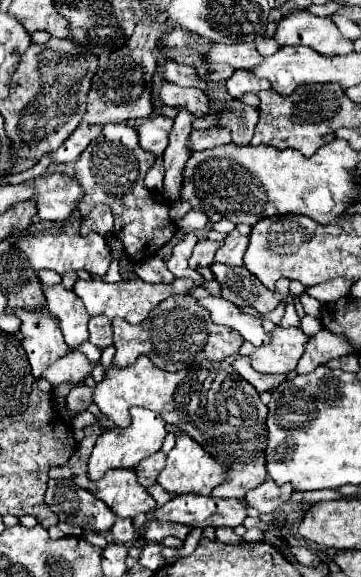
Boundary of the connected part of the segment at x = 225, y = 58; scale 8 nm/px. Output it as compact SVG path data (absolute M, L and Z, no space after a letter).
M238 42L232 46L226 44L214 44L210 52L206 54L208 62L226 62L232 68L254 68L258 62L262 62L262 56L258 54L254 42Z

